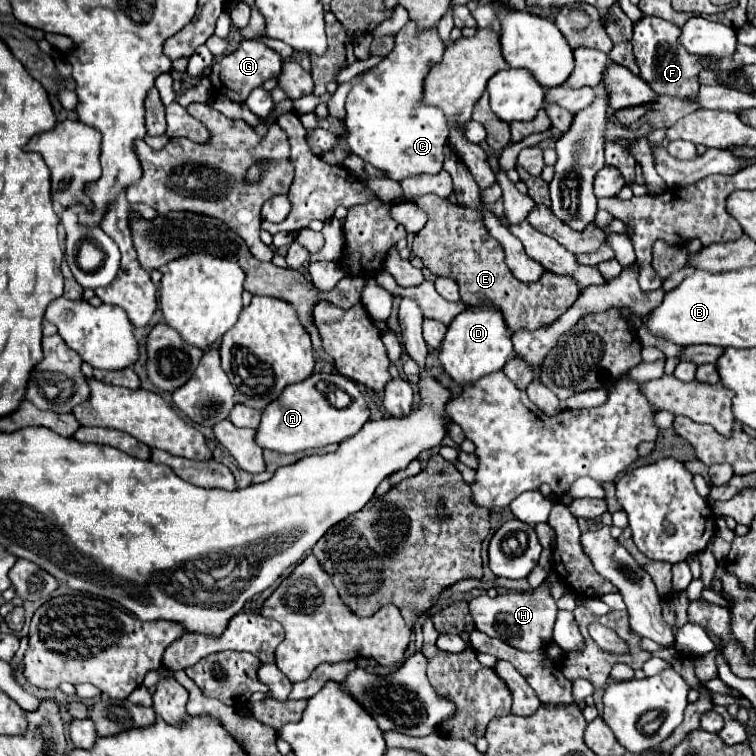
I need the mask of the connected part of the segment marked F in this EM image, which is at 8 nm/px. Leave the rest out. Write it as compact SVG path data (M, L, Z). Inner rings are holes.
M642 17L634 23L634 57L640 67L640 77L652 87L654 93L680 97L680 99L692 99L700 87L696 75L704 69L698 63L696 55L690 55L678 41L680 29L672 25L670 21L664 21L660 17Z

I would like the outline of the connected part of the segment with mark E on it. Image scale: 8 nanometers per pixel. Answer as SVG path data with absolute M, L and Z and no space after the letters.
M422 195L416 205L428 213L428 223L420 229L412 243L412 253L424 261L436 277L452 277L458 287L462 301L472 307L482 303L502 311L508 329L538 329L540 325L552 323L560 317L578 297L580 285L574 277L562 277L546 271L534 283L522 283L504 263L502 247L488 235L480 215L474 209L460 207L438 195Z

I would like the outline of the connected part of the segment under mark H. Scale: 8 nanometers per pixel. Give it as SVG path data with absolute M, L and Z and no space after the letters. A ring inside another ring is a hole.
M556 573L548 575L548 581L544 581L534 593L504 593L494 599L488 595L476 597L470 601L470 613L476 623L476 629L506 641L508 645L520 649L520 651L542 651L546 649L548 641L552 641L552 627L556 619L556 601L550 595L550 585L556 581Z

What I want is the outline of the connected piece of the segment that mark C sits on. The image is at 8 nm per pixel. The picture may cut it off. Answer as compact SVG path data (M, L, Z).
M408 21L394 37L394 49L380 61L374 69L366 71L366 75L352 87L346 99L346 119L344 125L350 131L348 145L350 149L360 155L366 163L374 165L388 173L390 179L402 181L410 175L420 173L438 173L444 161L444 143L448 139L448 123L440 109L428 107L422 103L422 81L432 63L440 61L444 55L444 41L438 35L438 29L418 29L416 21Z

